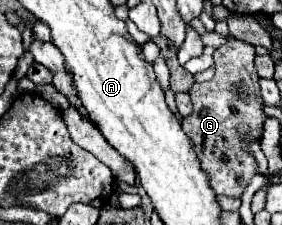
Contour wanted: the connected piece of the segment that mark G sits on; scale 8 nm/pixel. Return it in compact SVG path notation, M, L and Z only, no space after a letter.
M228 39L224 45L220 45L214 51L214 67L216 67L216 75L206 81L206 83L196 83L192 85L192 89L188 91L190 99L192 99L192 113L188 117L184 117L182 129L184 133L190 137L194 151L200 159L202 171L208 173L208 183L212 185L212 189L218 195L230 195L230 197L240 197L244 187L250 183L250 179L256 175L256 159L244 151L244 141L238 137L238 131L246 133L250 137L250 141L260 141L262 135L262 125L266 115L262 113L262 97L258 93L258 73L254 67L254 47L246 41L240 39Z

